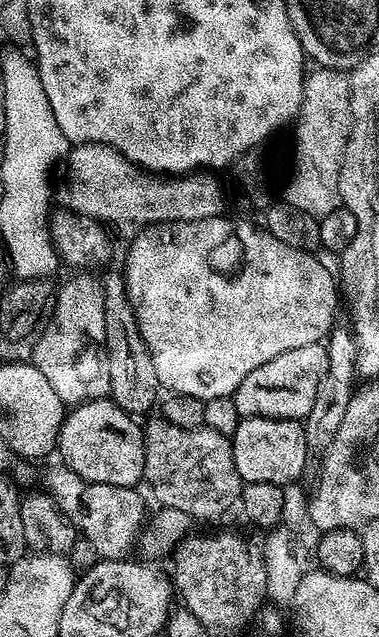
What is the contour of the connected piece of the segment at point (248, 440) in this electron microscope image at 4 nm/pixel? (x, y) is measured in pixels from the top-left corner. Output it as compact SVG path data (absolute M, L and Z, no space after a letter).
M249 416L240 419L234 435L230 437L233 462L237 462L240 481L269 482L288 486L307 470L307 447L305 430L298 420L274 420L264 416Z

